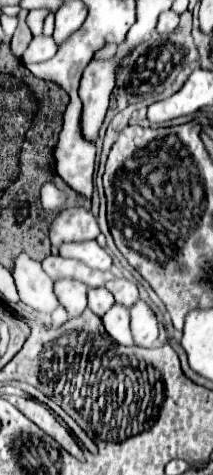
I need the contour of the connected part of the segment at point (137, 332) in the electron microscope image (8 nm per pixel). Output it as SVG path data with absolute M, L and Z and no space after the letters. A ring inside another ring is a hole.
M138 300L130 308L130 330L134 344L144 348L154 348L158 344L158 320L144 300Z

